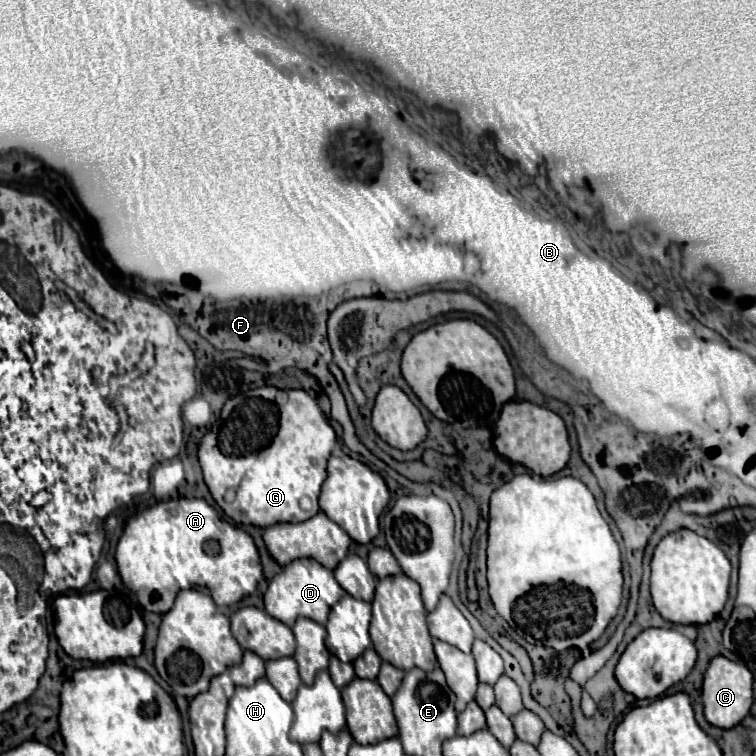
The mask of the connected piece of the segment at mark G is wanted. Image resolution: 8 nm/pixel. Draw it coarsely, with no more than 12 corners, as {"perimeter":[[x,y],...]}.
{"perimeter":[[304,390],[226,400],[212,498],[268,528],[320,512],[336,434]]}

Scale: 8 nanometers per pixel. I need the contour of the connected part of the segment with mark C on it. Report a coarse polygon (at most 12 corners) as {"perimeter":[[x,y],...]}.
{"perimeter":[[710,660],[702,704],[712,726],[734,728],[752,706],[752,672]]}

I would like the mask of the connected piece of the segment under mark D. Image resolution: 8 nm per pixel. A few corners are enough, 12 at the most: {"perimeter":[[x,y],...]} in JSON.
{"perimeter":[[312,558],[284,566],[264,594],[272,618],[326,624],[344,590]]}

